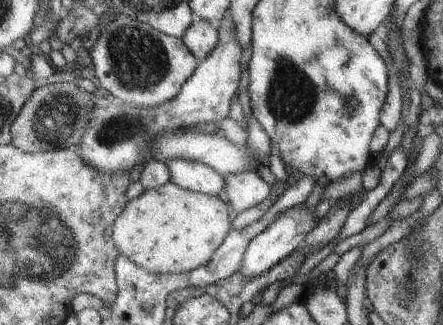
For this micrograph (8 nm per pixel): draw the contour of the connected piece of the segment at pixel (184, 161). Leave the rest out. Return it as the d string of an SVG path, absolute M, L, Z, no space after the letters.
M172 158L166 162L172 174L172 181L181 188L218 196L225 188L226 175L214 168L190 160L190 158Z

